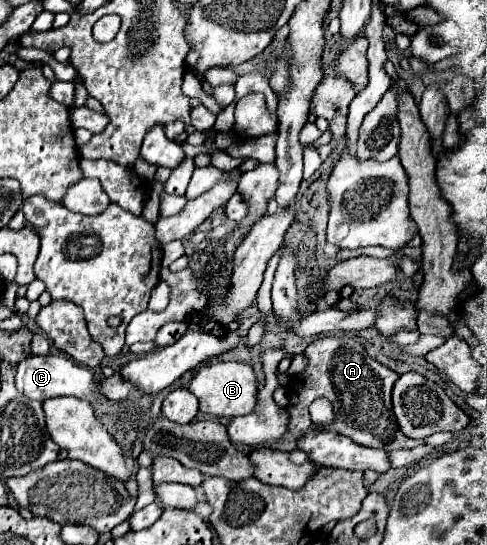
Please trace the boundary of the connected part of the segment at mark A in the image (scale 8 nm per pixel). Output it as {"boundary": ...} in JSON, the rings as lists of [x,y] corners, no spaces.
{"boundary":[[[323,337],[309,343],[305,349],[309,359],[309,367],[291,377],[287,397],[289,397],[289,415],[293,417],[293,425],[289,425],[289,433],[285,433],[285,441],[277,445],[281,451],[295,451],[297,441],[313,431],[313,423],[309,419],[309,405],[317,397],[327,397],[333,403],[337,413],[337,425],[329,425],[329,431],[345,435],[353,439],[357,445],[383,449],[387,453],[397,449],[413,449],[417,445],[425,445],[425,439],[409,439],[395,427],[395,417],[391,411],[391,389],[395,379],[399,377],[389,367],[371,359],[365,347],[349,337]]]}

